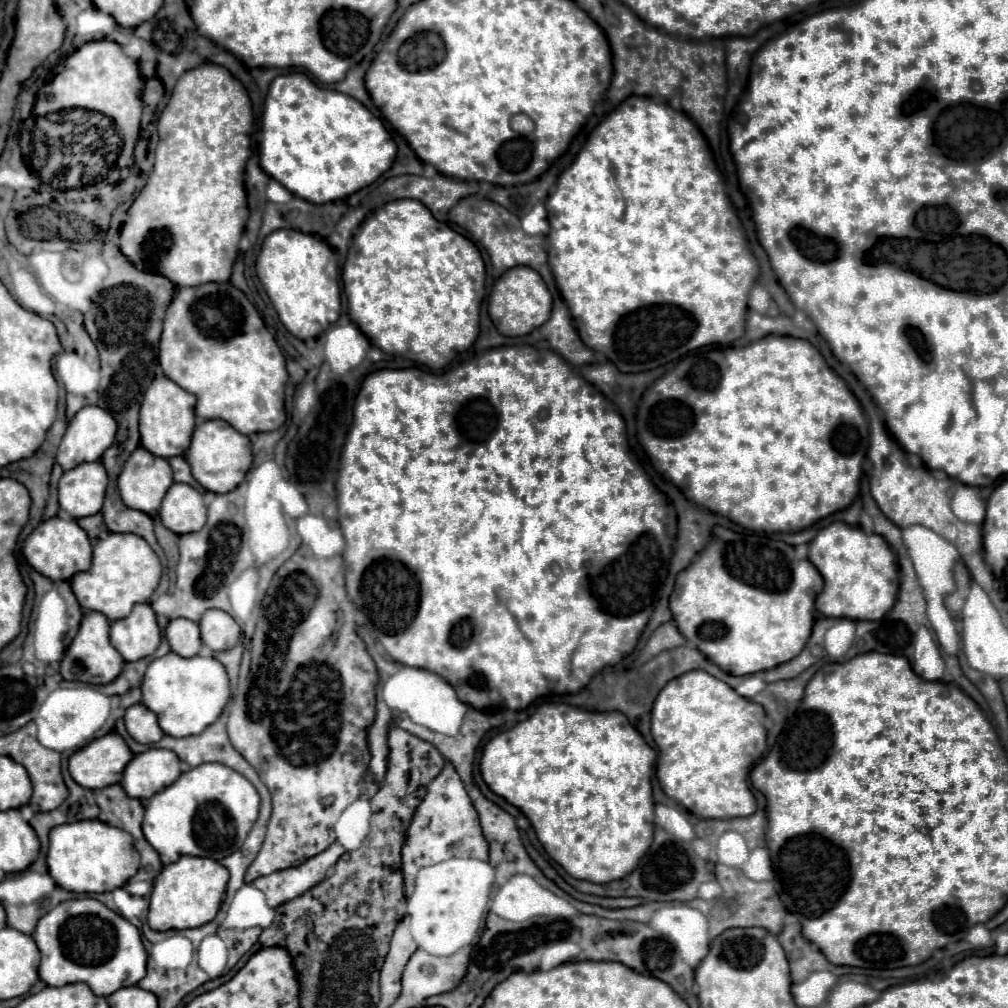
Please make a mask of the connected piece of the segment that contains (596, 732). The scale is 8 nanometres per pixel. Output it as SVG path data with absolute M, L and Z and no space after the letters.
M544 703L532 717L496 735L482 749L480 773L484 783L530 819L544 851L574 879L592 883L622 879L634 871L652 843L654 801L650 777L656 751L626 723L626 715L618 711L596 713L564 703Z

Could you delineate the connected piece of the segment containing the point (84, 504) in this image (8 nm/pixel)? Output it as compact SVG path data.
M100 461L80 463L66 471L58 483L60 509L74 519L96 515L102 509L106 485L108 477Z

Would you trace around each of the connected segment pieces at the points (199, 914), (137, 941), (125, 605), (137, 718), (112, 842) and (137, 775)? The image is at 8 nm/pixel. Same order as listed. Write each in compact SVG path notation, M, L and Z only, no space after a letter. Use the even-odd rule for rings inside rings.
M182 855L176 863L164 865L162 873L154 881L152 897L150 897L150 913L148 925L154 931L170 931L170 929L190 929L200 927L212 921L220 909L222 897L228 885L228 871L214 859Z
M96 899L60 903L38 921L32 937L42 955L38 975L50 987L86 983L96 995L108 997L122 987L136 985L146 975L148 955L140 931Z
M108 533L106 539L94 543L94 557L88 575L74 575L70 585L82 611L98 611L114 621L130 615L136 603L146 603L158 587L160 575L160 559L142 537L130 533Z
M136 703L136 705L132 705L132 707L126 709L124 725L126 725L128 735L130 735L134 741L142 743L142 745L156 743L156 741L160 741L162 735L164 735L162 729L158 727L156 715L154 715L148 707L144 707L144 705L140 705L140 703Z
M94 819L54 827L50 831L46 863L48 873L62 889L72 893L104 893L122 887L136 875L140 867L140 855L126 831Z
M148 749L126 765L122 789L134 799L150 799L180 775L180 759L168 749Z

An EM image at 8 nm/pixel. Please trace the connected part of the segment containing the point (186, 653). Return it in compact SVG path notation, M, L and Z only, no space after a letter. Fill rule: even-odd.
M172 619L164 631L172 653L180 657L196 657L202 651L198 623L190 619Z

